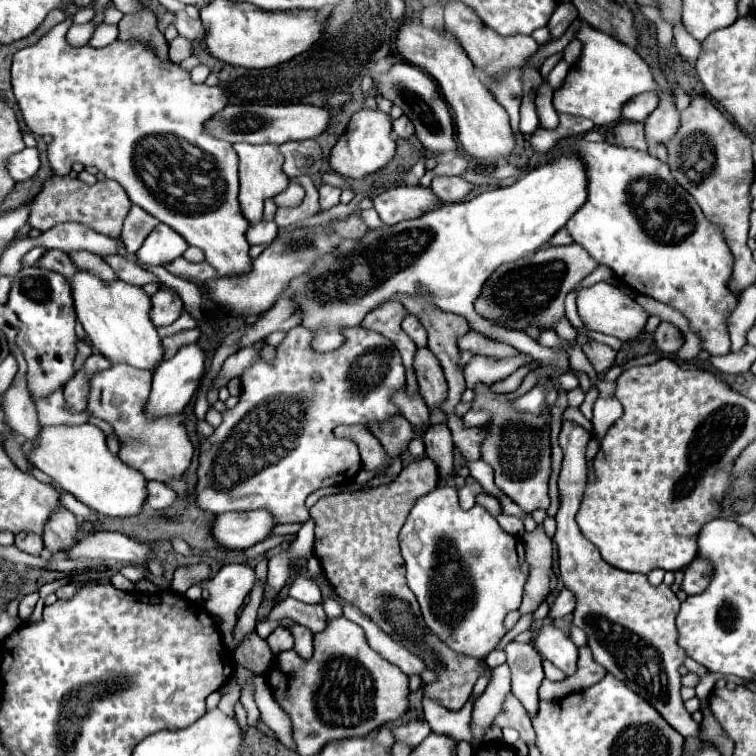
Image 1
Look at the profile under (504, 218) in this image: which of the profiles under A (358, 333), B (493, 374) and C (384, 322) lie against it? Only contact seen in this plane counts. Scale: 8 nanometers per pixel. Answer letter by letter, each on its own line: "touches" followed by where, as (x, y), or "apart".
A: touches (326, 351)
B: touches (528, 354)
C: touches (377, 308)

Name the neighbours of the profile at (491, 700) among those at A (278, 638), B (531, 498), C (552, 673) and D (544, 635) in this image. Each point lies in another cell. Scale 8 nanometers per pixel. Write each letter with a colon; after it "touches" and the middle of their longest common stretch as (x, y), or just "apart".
A: apart
B: apart
C: apart
D: apart

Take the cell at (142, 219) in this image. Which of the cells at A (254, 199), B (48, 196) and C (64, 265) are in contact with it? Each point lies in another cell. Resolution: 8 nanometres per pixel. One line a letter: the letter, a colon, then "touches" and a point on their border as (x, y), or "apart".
A: apart
B: touches (123, 220)
C: apart

